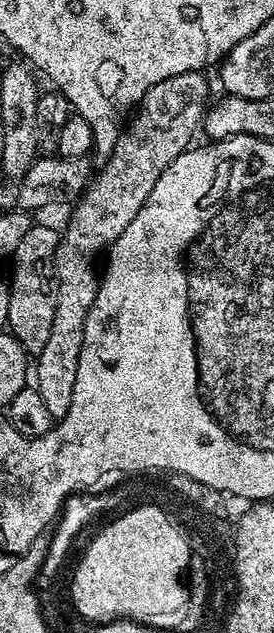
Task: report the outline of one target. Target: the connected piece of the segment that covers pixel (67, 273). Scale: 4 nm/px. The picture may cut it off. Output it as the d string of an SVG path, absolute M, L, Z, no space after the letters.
M188 71L187 74L172 75L162 82L157 82L147 90L130 118L122 127L119 138L116 139L111 158L94 175L80 198L72 207L72 214L67 224L67 230L60 233L56 254L53 260L54 281L57 290L54 321L51 322L50 337L47 338L43 350L36 355L35 369L33 372L34 385L47 410L54 420L66 416L71 406L71 397L75 390L76 371L79 366L79 355L82 353L83 331L86 330L87 314L94 305L95 296L98 294L100 284L99 261L100 258L118 240L123 230L131 224L135 215L142 209L143 202L147 200L151 189L155 186L159 176L167 166L183 151L186 151L196 130L200 129L207 110L207 92L209 84L200 71Z

